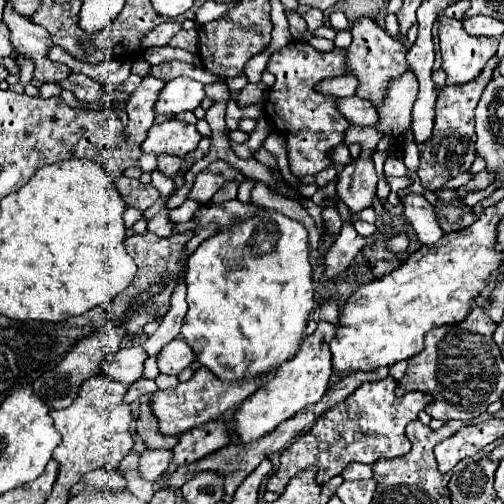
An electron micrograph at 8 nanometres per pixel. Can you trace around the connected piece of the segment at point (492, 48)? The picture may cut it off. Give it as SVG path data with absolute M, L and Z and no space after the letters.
M439 19L439 39L443 71L447 73L447 85L465 85L481 75L489 57L497 51L495 37L473 37L467 35L461 21Z

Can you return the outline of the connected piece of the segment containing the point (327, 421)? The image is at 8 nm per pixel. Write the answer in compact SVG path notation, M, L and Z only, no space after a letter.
M387 377L373 383L363 383L353 395L343 403L325 411L313 425L311 431L299 435L291 447L281 453L281 465L277 473L269 479L267 489L273 493L283 493L289 479L301 473L309 465L319 467L319 483L327 483L331 477L339 475L347 463L375 463L379 457L401 457L409 453L411 443L405 437L405 427L417 419L417 413L431 401L427 393L409 391L403 397L395 395L395 379Z

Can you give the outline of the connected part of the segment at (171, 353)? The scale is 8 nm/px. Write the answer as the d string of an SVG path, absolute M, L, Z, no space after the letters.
M177 339L177 341L171 341L169 345L165 345L165 349L161 349L161 353L157 357L157 365L159 365L161 373L177 375L187 365L191 365L193 359L195 359L193 349L185 341Z

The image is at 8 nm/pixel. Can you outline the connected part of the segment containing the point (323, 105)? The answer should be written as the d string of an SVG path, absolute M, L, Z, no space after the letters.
M291 41L283 49L275 51L267 63L267 69L277 77L277 81L269 89L265 115L269 115L275 129L285 135L289 167L295 177L317 175L319 171L331 167L331 151L345 143L345 131L351 127L351 121L339 111L339 97L323 95L315 89L321 81L347 75L345 51L347 49L335 47L329 53L321 53L307 41Z

